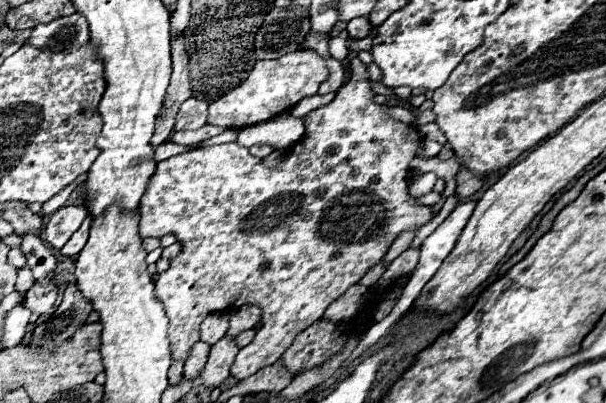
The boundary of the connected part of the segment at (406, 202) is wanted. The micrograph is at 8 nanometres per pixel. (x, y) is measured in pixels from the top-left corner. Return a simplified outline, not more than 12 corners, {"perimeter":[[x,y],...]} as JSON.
{"perimeter":[[350,60],[273,168],[235,142],[157,164],[142,238],[173,358],[261,308],[237,380],[433,218],[421,146]]}

